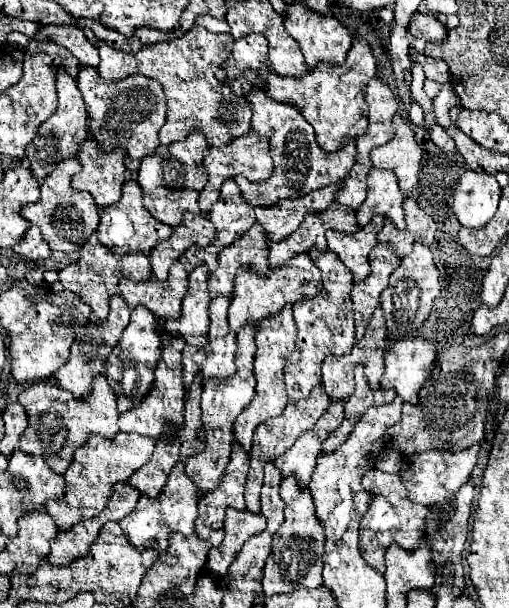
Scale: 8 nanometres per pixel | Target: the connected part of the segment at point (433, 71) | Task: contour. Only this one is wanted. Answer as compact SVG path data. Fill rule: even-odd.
M411 48L411 58L423 66L423 72L429 80L437 80L437 82L443 82L443 84L451 80L449 78L449 68L443 60L435 60L435 58L429 58L425 54L419 54L413 48Z

